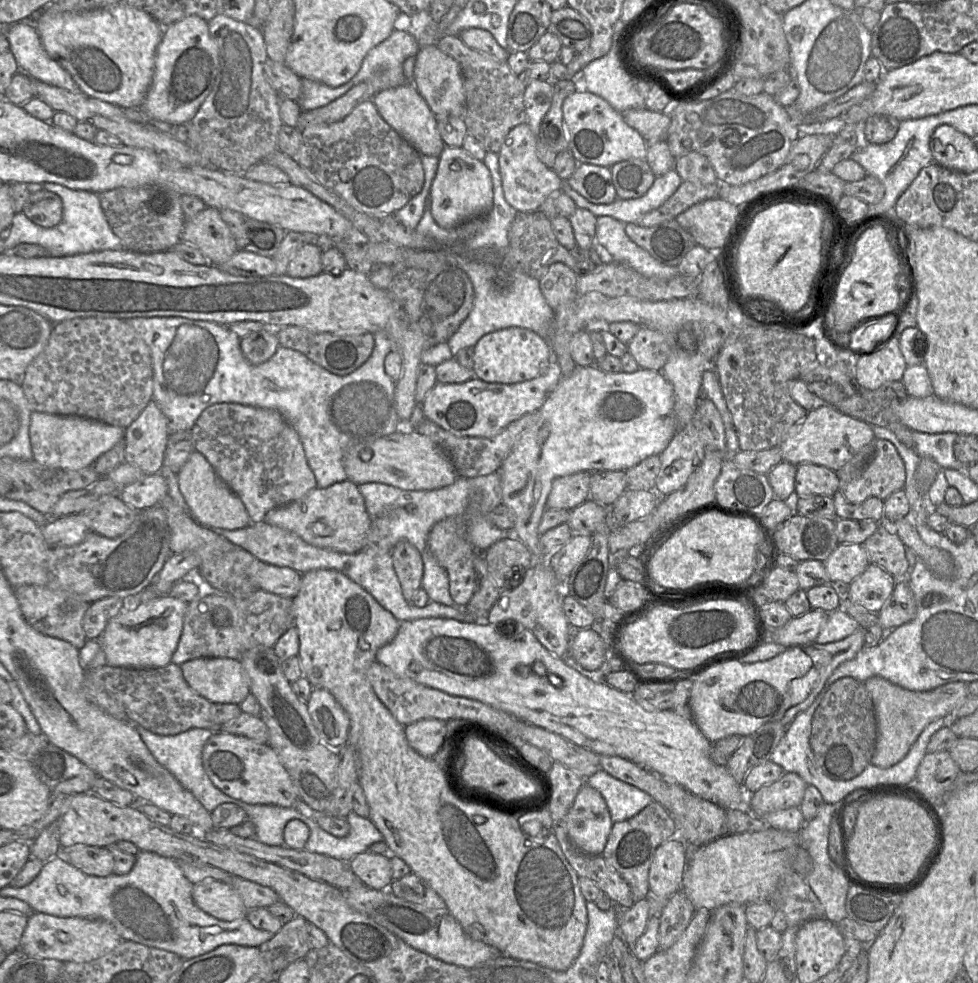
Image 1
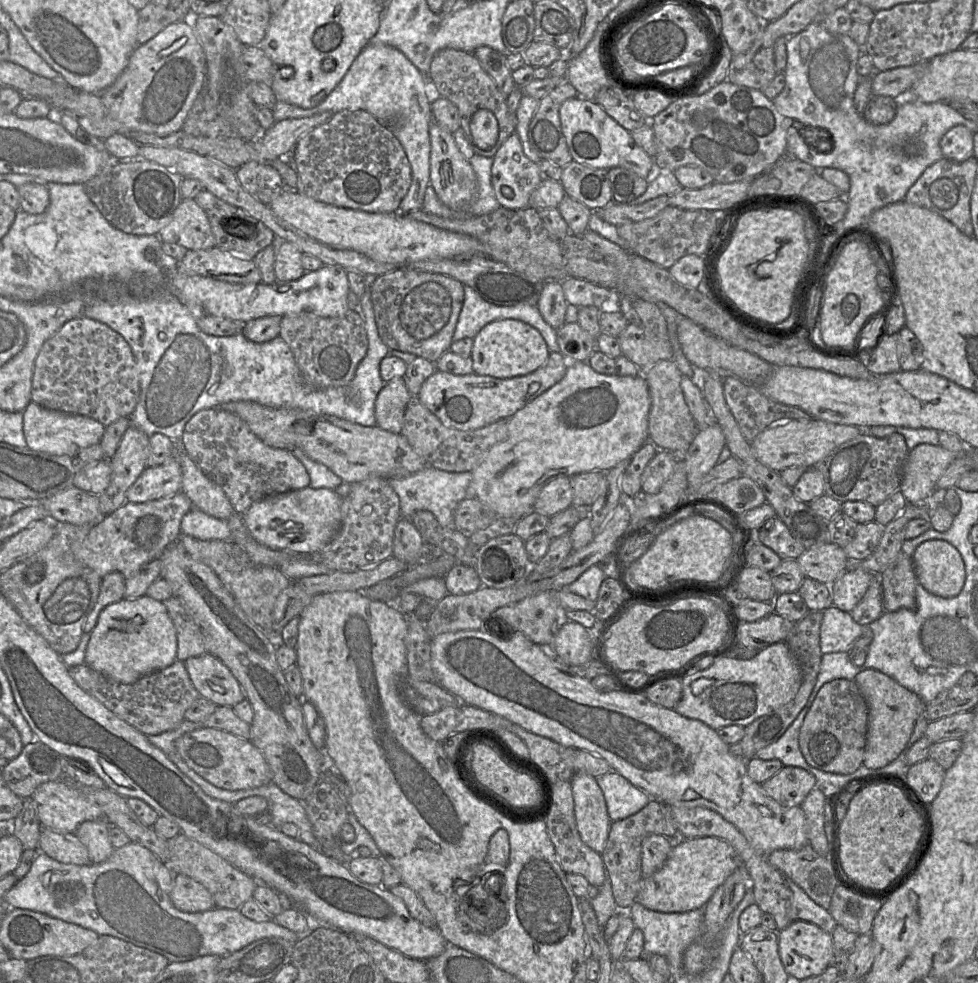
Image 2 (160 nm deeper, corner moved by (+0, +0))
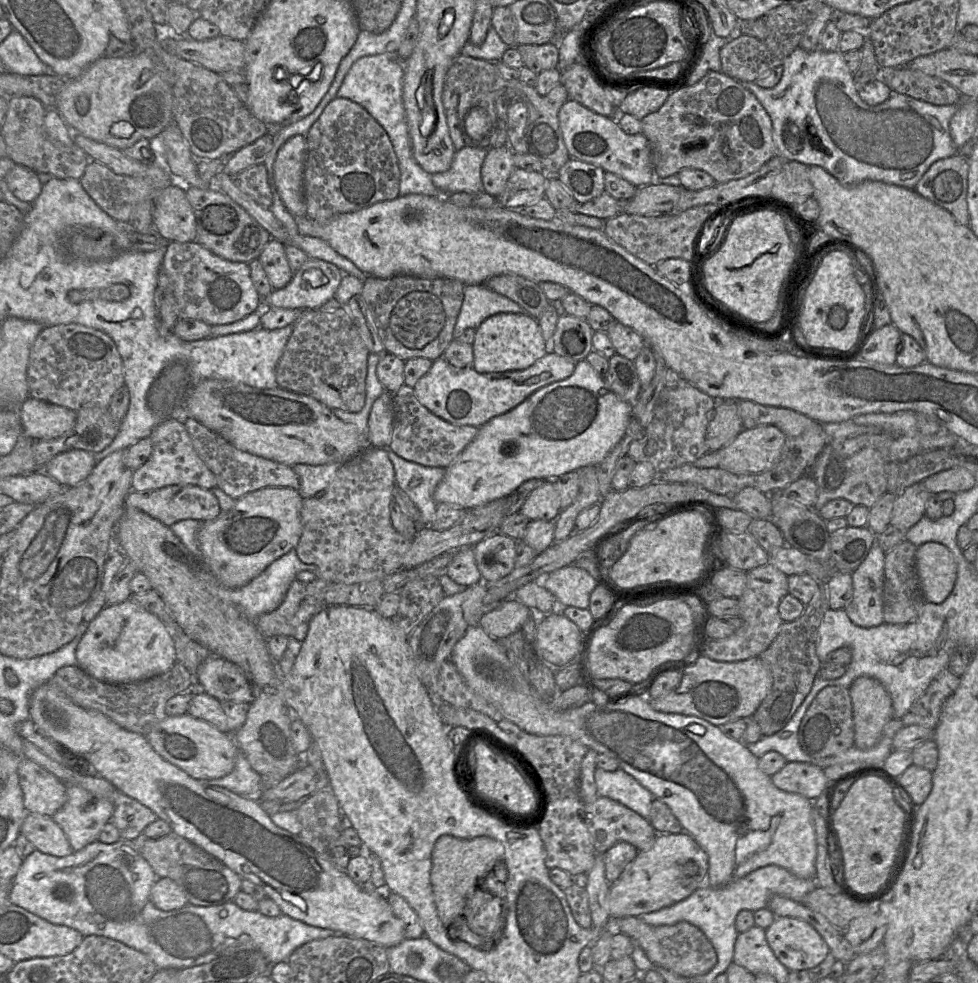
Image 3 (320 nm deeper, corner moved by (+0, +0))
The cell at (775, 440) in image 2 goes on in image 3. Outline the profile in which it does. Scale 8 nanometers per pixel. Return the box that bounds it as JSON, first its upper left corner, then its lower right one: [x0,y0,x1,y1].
[719,425,785,474]

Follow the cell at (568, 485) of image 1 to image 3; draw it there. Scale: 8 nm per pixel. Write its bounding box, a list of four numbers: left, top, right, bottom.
[520,481,560,521]

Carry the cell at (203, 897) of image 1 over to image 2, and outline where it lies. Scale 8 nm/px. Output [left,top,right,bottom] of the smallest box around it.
[170,874,215,913]

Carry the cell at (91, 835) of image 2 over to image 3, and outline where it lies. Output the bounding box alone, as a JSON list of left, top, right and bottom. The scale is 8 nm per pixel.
[51,785,113,851]

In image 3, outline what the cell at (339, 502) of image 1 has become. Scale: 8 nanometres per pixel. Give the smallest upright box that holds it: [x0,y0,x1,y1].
[197,487,303,589]

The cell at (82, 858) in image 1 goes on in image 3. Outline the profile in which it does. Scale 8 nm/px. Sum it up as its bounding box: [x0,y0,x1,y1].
[20,813,74,857]

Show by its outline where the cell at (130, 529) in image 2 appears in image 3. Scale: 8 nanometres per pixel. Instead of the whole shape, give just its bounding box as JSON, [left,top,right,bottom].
[125,485,221,527]

